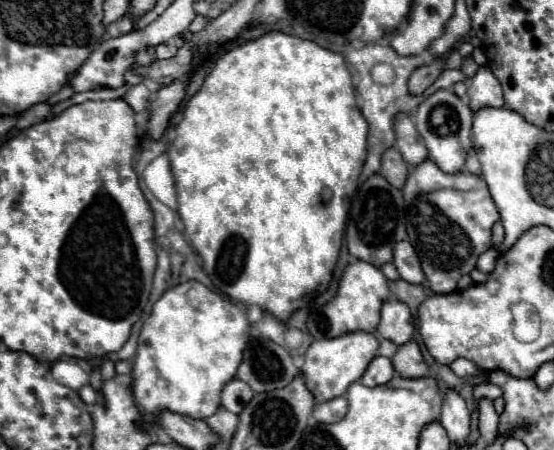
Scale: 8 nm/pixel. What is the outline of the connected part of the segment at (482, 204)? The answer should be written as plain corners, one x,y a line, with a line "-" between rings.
427,159
411,169
403,197
417,209
409,227
409,241
417,249
431,291
455,291
457,279
475,267
481,253
491,249
491,227
499,221
499,211
489,197
485,181
471,173
447,175

